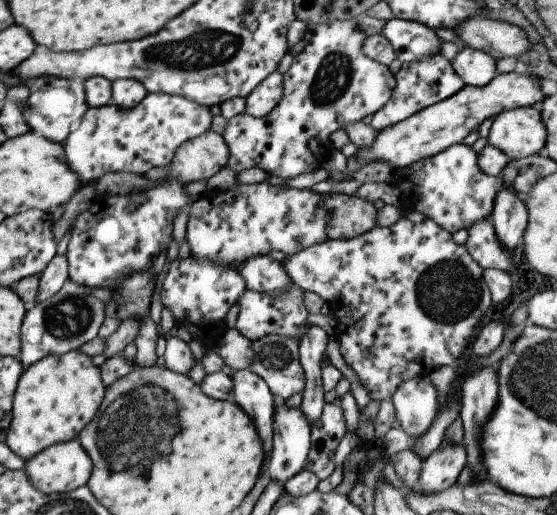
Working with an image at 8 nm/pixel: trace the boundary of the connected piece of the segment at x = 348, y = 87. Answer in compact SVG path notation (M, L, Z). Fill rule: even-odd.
M358 18L331 20L329 23L308 25L305 28L302 50L293 57L285 73L282 73L283 93L278 104L263 117L253 117L240 113L227 121L221 132L227 144L229 155L225 166L238 173L257 166L260 170L282 178L292 178L304 172L310 172L321 166L323 157L332 150L331 132L338 128L345 129L349 124L358 122L364 116L373 115L392 94L395 78L386 65L368 58L362 52L363 40L368 37L359 29Z

